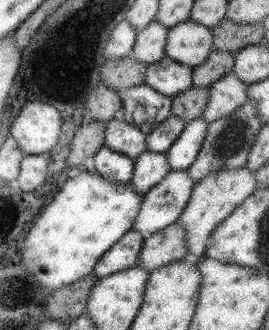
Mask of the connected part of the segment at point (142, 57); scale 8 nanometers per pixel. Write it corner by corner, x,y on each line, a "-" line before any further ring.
150,21
144,29
137,32
132,51
128,57
133,61
150,66
164,57
167,28
158,21

